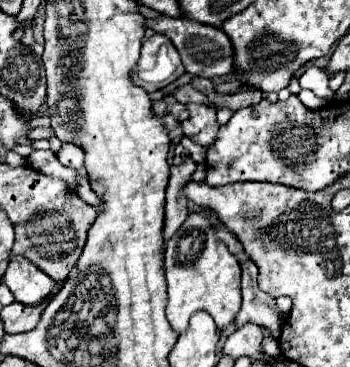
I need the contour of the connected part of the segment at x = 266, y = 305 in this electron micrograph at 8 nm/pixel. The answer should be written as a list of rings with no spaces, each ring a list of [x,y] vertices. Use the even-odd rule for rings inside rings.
[[[217,228],[217,238],[227,244],[233,256],[237,256],[241,270],[243,270],[243,306],[239,314],[235,316],[235,328],[241,328],[243,324],[257,324],[263,330],[269,330],[273,338],[281,336],[283,320],[279,316],[279,308],[273,296],[259,290],[257,284],[257,266],[255,262],[245,254],[241,242],[227,232],[225,228]]]

